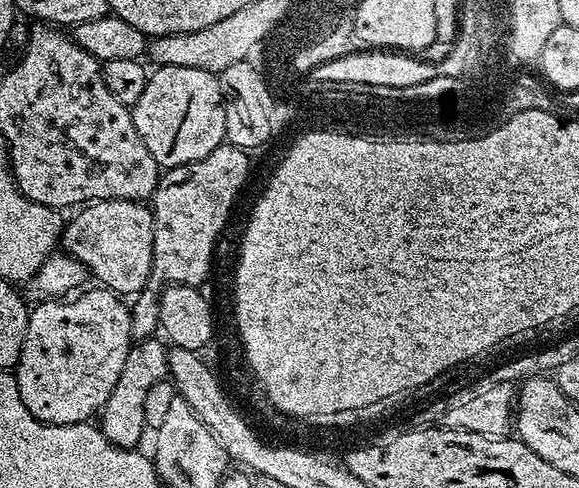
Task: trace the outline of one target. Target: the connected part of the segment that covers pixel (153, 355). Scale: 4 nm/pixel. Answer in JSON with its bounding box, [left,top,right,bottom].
[101,339,168,449]

